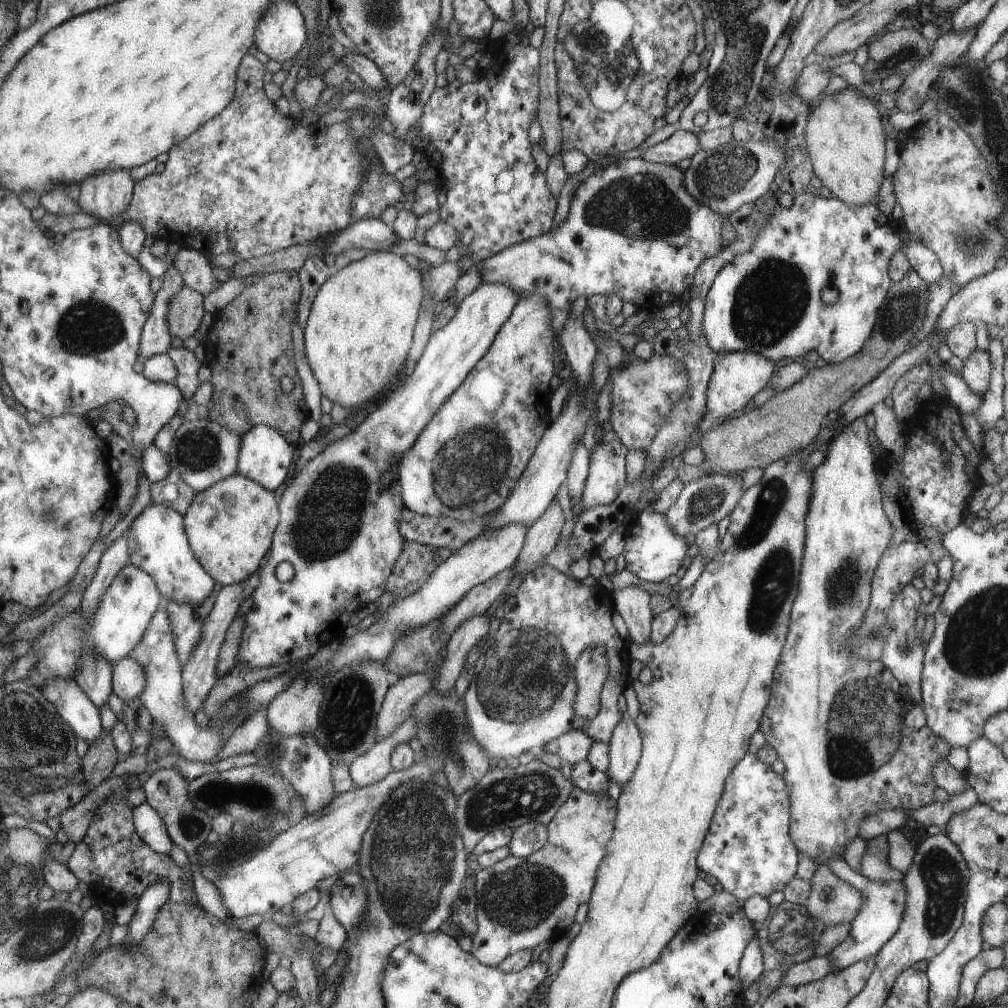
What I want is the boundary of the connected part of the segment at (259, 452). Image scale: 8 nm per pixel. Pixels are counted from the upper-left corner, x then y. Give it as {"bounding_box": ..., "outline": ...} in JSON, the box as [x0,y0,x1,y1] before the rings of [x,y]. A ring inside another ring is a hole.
{"bounding_box":[237,424,293,492],"outline":[[[257,424],[257,427],[249,428],[249,431],[243,435],[243,443],[237,460],[237,474],[256,481],[269,492],[274,491],[289,474],[291,460],[293,460],[293,447],[277,430],[265,424]]]}

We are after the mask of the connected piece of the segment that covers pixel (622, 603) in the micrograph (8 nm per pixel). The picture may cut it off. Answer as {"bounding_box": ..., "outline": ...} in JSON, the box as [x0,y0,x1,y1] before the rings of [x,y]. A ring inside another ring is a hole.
{"bounding_box":[613,586,652,643],"outline":[[[625,586],[623,590],[613,591],[613,604],[629,632],[628,643],[651,643],[649,634],[652,617],[649,600],[650,594],[637,586]]]}

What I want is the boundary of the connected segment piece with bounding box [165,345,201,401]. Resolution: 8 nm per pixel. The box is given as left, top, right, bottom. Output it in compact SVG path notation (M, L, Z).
M169 346L165 350L165 356L171 358L173 368L175 368L175 385L177 385L181 393L184 394L184 400L187 401L195 392L195 388L201 384L197 379L197 370L200 367L193 351L186 348Z

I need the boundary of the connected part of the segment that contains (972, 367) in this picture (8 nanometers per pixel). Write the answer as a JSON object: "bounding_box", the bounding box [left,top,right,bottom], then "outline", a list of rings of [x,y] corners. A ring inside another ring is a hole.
{"bounding_box":[960,349,991,396],"outline":[[[975,349],[962,362],[963,368],[961,368],[960,377],[973,394],[983,396],[987,390],[991,373],[990,358],[987,352]]]}

